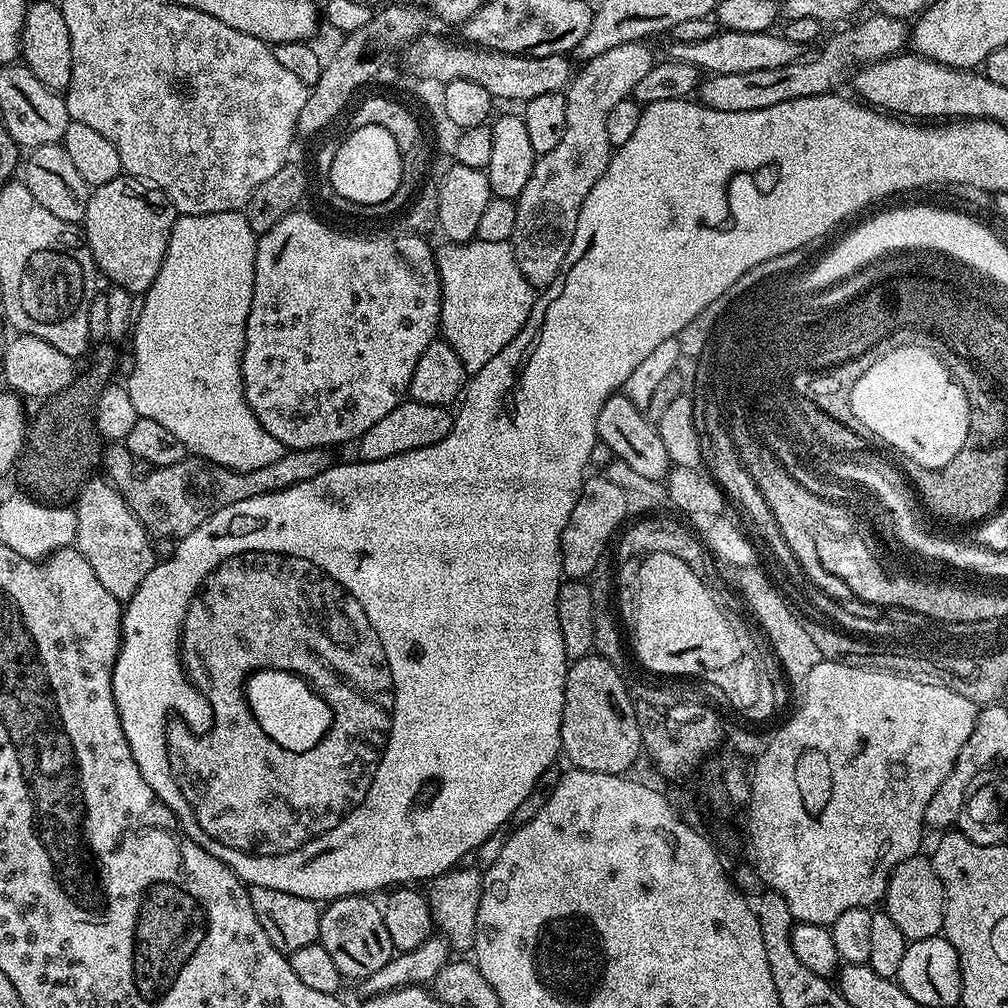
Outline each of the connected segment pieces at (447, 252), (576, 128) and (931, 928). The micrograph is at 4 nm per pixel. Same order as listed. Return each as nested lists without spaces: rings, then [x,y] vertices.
[[[477,238],[467,244],[444,242],[435,253],[440,275],[439,335],[452,347],[454,354],[458,354],[465,373],[471,374],[482,370],[482,366],[526,326],[537,293],[519,269],[507,240],[486,242]]]
[[[644,42],[614,46],[614,50],[606,50],[606,54],[598,54],[598,58],[587,61],[584,68],[575,73],[571,84],[566,89],[566,130],[562,134],[562,142],[554,146],[556,152],[600,152],[600,168],[606,170],[607,162],[612,161],[613,147],[610,138],[604,140],[606,117],[617,102],[629,99],[634,86],[647,73],[654,63],[649,45]]]
[[[927,855],[906,858],[892,871],[882,901],[883,911],[898,925],[898,930],[909,940],[925,940],[944,930],[944,887]]]

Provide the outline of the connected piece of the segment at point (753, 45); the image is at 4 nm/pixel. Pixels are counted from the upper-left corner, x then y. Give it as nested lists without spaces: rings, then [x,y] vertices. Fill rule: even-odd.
[[[718,30],[714,38],[703,42],[675,42],[671,45],[671,59],[692,63],[704,74],[746,74],[750,70],[774,70],[774,66],[790,66],[801,59],[801,45],[790,42],[782,34],[767,32],[730,32]]]

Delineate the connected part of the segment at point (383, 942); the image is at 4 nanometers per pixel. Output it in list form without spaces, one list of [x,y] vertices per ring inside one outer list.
[[[364,894],[340,896],[331,901],[320,914],[319,944],[330,953],[330,958],[334,958],[341,977],[348,979],[349,976],[355,982],[364,981],[381,966],[386,966],[394,954],[381,905],[372,900],[375,899]]]

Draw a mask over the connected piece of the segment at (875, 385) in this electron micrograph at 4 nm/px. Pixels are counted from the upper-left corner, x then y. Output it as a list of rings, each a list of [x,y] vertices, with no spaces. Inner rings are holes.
[[[904,342],[901,348],[892,348],[880,356],[852,384],[852,393],[846,396],[852,407],[853,421],[865,424],[884,444],[889,444],[901,457],[912,459],[919,466],[942,468],[964,447],[970,438],[967,413],[972,405],[944,362],[931,348]]]

